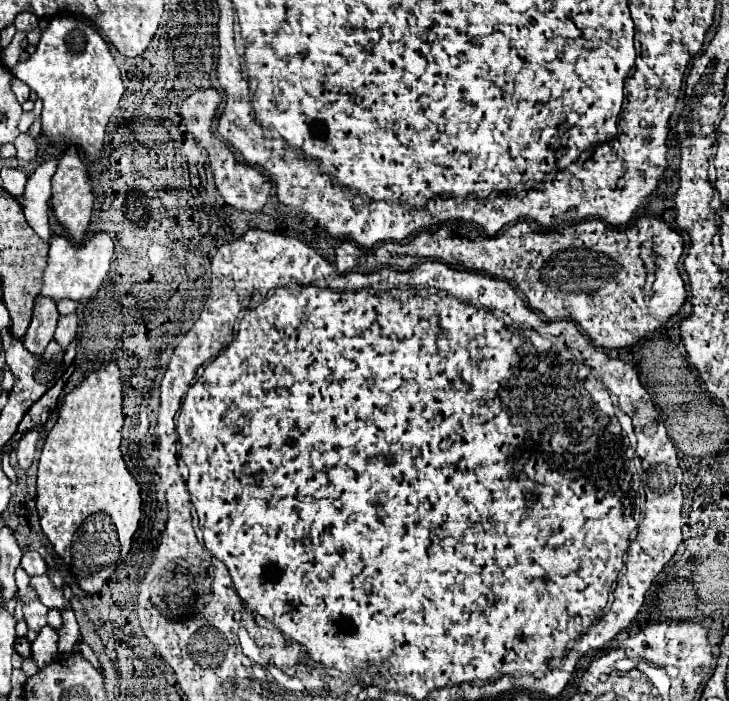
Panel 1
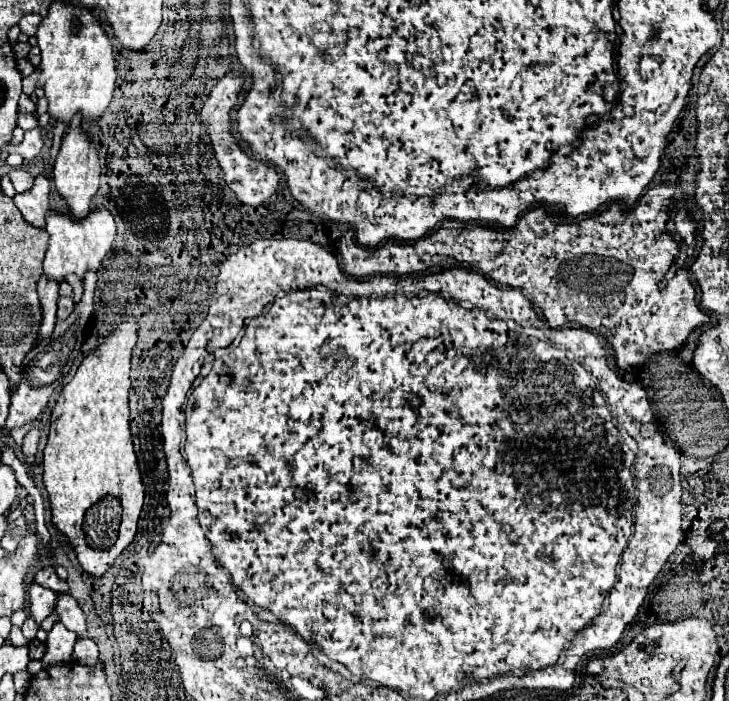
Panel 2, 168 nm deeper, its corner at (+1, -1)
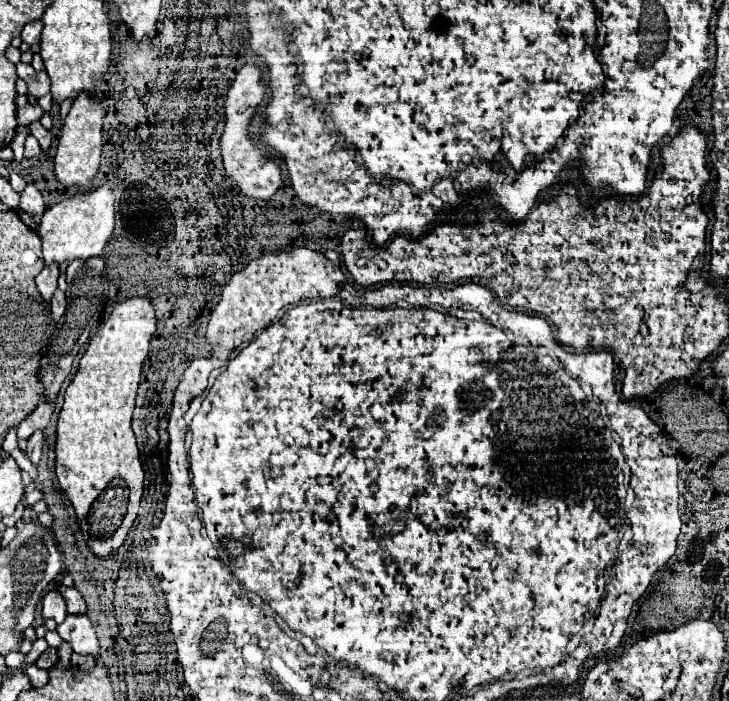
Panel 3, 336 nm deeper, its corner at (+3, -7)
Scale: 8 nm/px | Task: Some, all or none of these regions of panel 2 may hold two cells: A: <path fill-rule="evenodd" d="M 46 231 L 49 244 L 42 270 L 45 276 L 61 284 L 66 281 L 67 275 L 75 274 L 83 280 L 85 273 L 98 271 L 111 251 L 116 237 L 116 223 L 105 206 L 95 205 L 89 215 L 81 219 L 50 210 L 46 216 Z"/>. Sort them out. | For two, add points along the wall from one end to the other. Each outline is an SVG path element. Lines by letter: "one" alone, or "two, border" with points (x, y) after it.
A: one

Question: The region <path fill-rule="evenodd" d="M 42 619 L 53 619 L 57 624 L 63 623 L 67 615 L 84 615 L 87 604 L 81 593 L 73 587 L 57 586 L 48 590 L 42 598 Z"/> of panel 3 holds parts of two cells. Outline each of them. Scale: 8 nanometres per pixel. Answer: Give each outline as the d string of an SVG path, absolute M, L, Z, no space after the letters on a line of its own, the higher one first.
M57 586L61 596L65 598L68 615L84 615L87 612L87 604L81 593L73 587Z
M55 589L48 590L42 598L42 619L53 619L57 624L63 623L63 620L68 615L65 598L61 596L60 591Z

